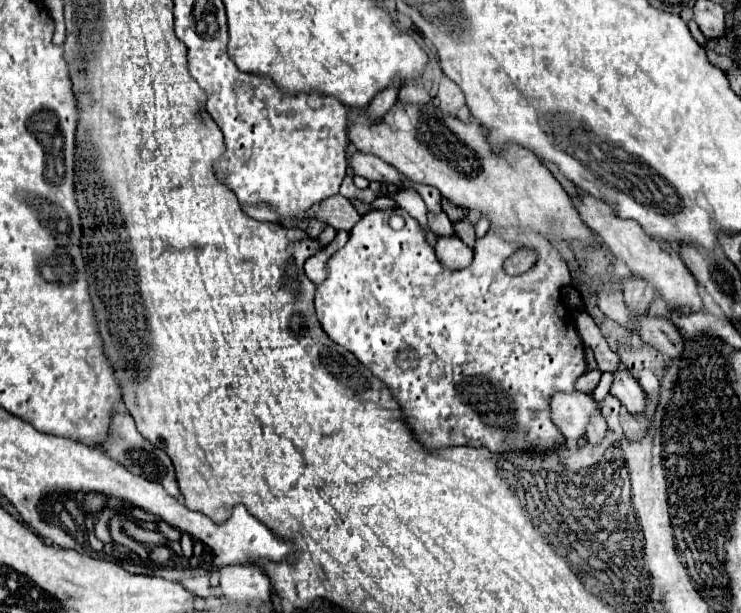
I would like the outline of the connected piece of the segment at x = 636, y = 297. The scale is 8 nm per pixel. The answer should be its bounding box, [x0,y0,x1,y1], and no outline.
[623,276,653,316]

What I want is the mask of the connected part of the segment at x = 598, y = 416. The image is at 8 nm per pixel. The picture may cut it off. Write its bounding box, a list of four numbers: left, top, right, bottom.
[587,413,607,444]

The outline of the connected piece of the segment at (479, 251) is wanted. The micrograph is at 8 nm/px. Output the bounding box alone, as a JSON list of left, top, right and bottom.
[315,208,587,462]

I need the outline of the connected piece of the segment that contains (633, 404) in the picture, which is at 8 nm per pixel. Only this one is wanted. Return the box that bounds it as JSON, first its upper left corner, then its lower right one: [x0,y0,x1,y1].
[611,368,645,416]

